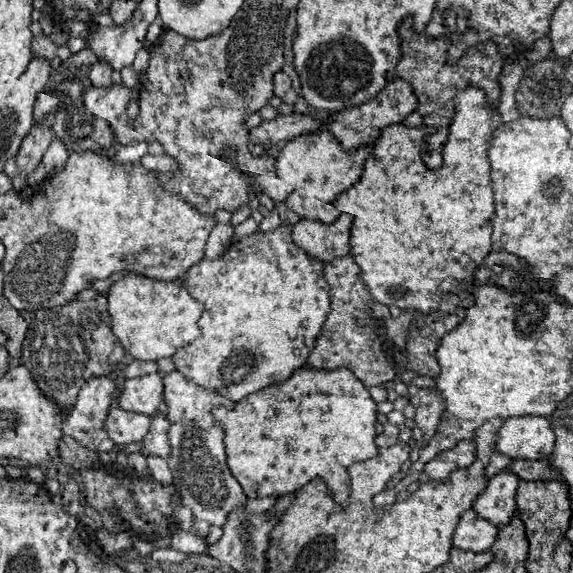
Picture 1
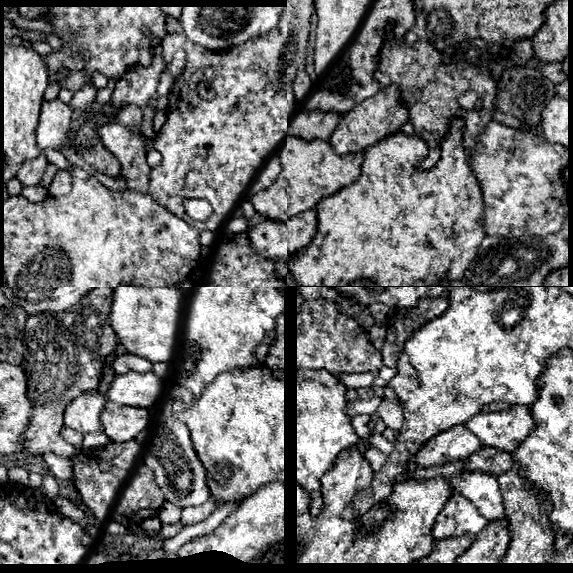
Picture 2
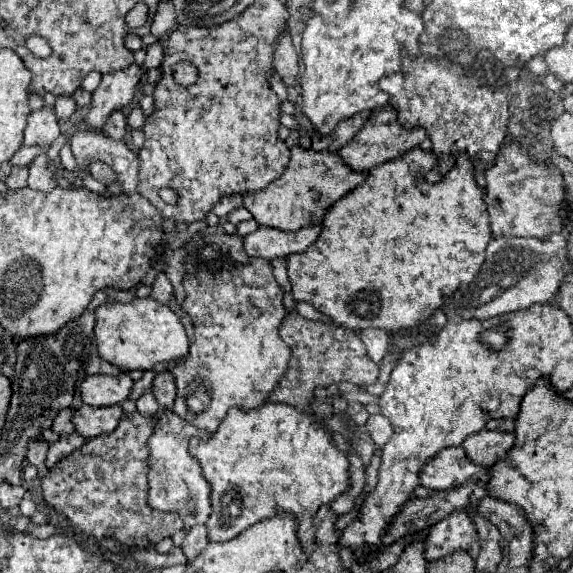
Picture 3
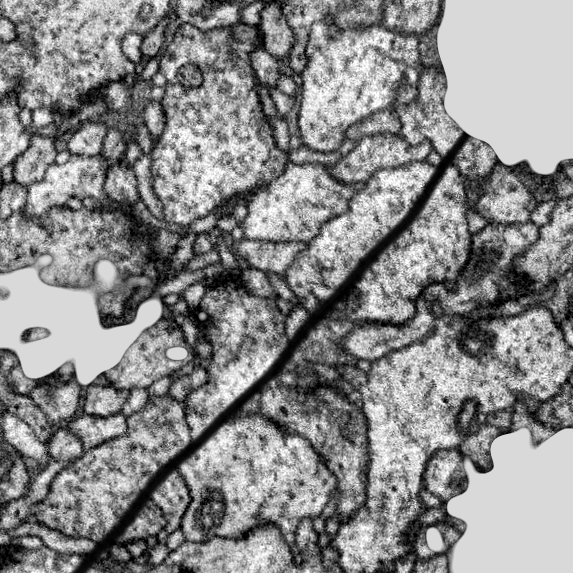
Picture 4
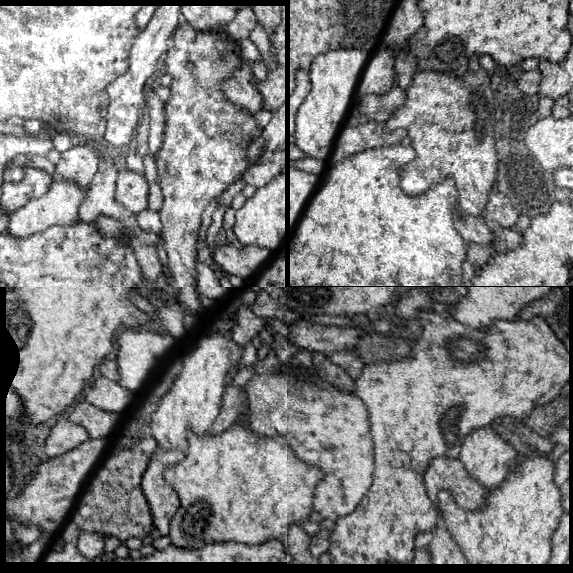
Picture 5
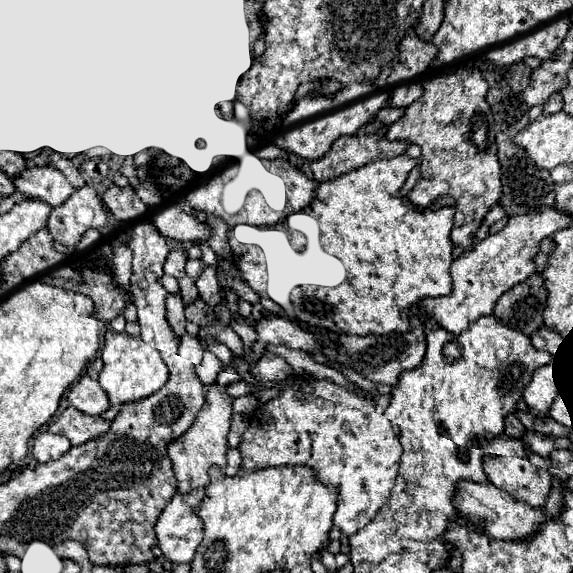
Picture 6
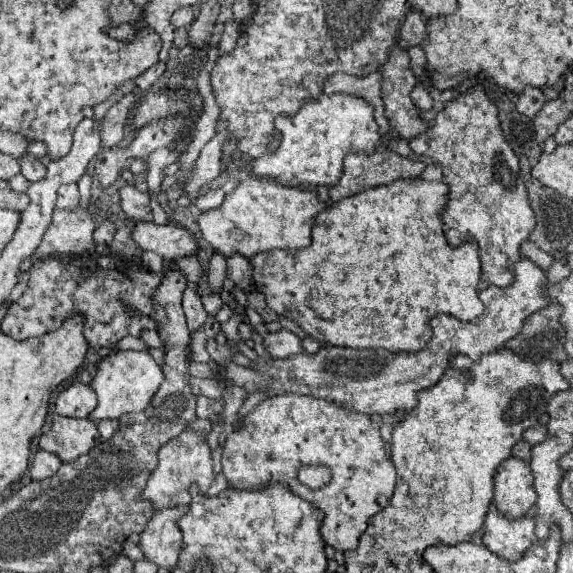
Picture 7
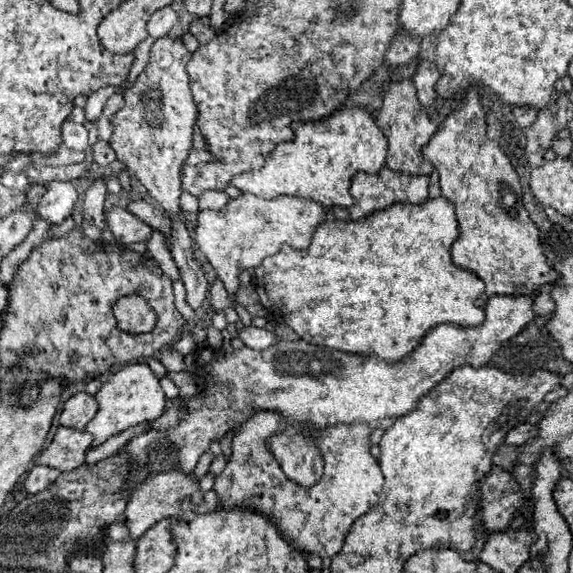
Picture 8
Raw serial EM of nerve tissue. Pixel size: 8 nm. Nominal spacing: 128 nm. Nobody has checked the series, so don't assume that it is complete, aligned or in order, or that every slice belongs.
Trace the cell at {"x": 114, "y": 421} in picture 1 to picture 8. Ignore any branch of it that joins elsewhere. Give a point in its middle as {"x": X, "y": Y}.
{"x": 68, "y": 450}

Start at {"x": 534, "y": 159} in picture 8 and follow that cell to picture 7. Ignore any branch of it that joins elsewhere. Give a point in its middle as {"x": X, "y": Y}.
{"x": 555, "y": 112}

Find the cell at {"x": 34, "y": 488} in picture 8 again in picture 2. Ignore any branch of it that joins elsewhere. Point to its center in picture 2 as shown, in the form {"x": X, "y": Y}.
{"x": 82, "y": 416}

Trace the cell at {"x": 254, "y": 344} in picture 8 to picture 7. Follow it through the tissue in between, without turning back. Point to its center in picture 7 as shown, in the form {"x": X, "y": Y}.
{"x": 283, "y": 345}

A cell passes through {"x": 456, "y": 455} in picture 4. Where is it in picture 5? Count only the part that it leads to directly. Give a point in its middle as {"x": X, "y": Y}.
{"x": 450, "y": 476}

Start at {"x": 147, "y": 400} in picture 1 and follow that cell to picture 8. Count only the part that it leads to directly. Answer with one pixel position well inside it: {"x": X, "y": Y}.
{"x": 79, "y": 410}

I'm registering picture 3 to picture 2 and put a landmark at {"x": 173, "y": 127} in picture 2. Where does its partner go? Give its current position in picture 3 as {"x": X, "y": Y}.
{"x": 157, "y": 114}

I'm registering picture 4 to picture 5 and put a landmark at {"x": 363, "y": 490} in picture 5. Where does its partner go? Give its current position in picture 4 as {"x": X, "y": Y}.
{"x": 369, "y": 504}

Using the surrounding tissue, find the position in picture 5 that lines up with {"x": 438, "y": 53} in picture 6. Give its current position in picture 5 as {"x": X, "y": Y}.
{"x": 422, "y": 32}

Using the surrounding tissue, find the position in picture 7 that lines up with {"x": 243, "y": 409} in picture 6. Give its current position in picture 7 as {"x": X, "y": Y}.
{"x": 241, "y": 411}

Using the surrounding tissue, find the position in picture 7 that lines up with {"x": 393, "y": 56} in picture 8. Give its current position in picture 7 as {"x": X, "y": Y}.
{"x": 393, "y": 59}

